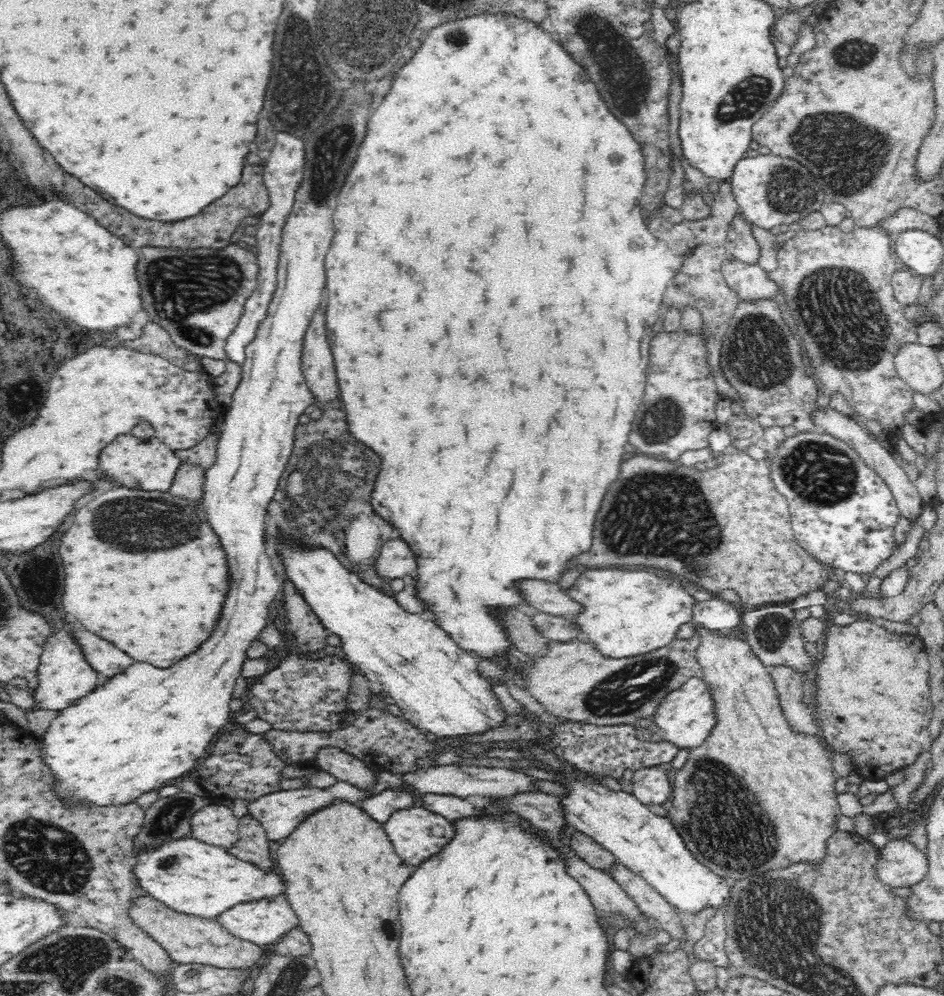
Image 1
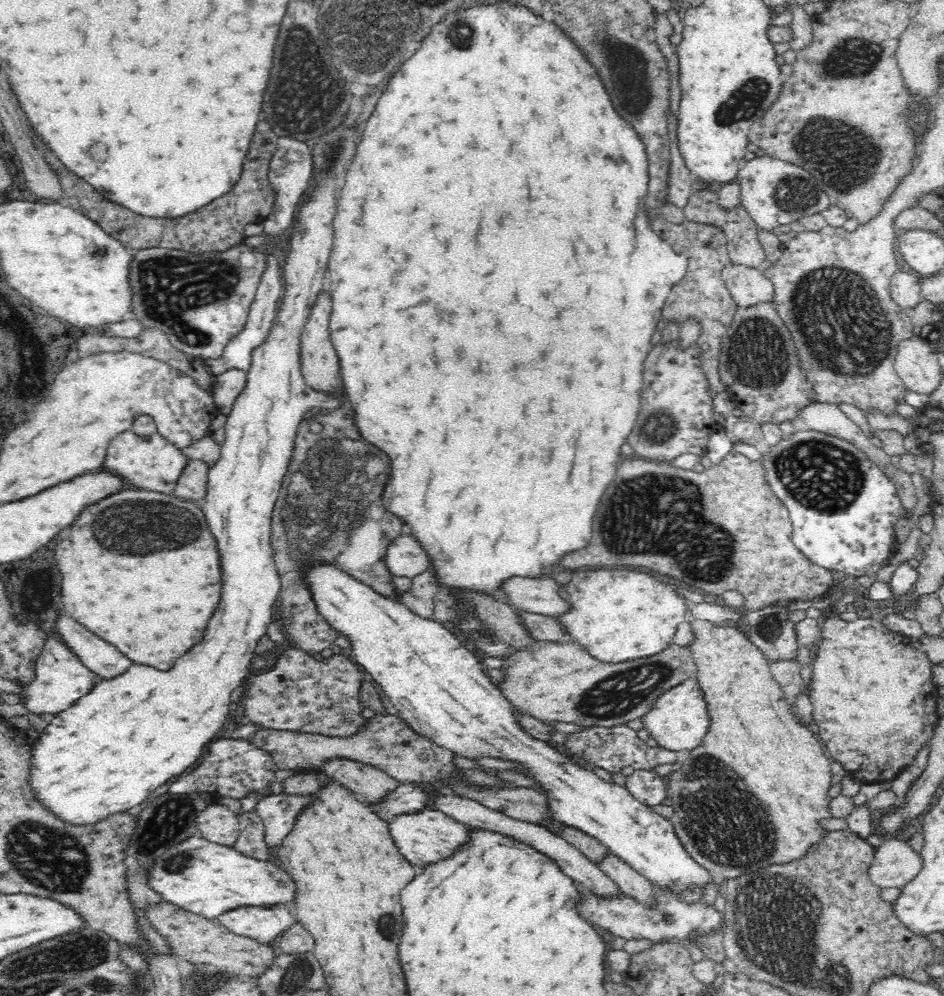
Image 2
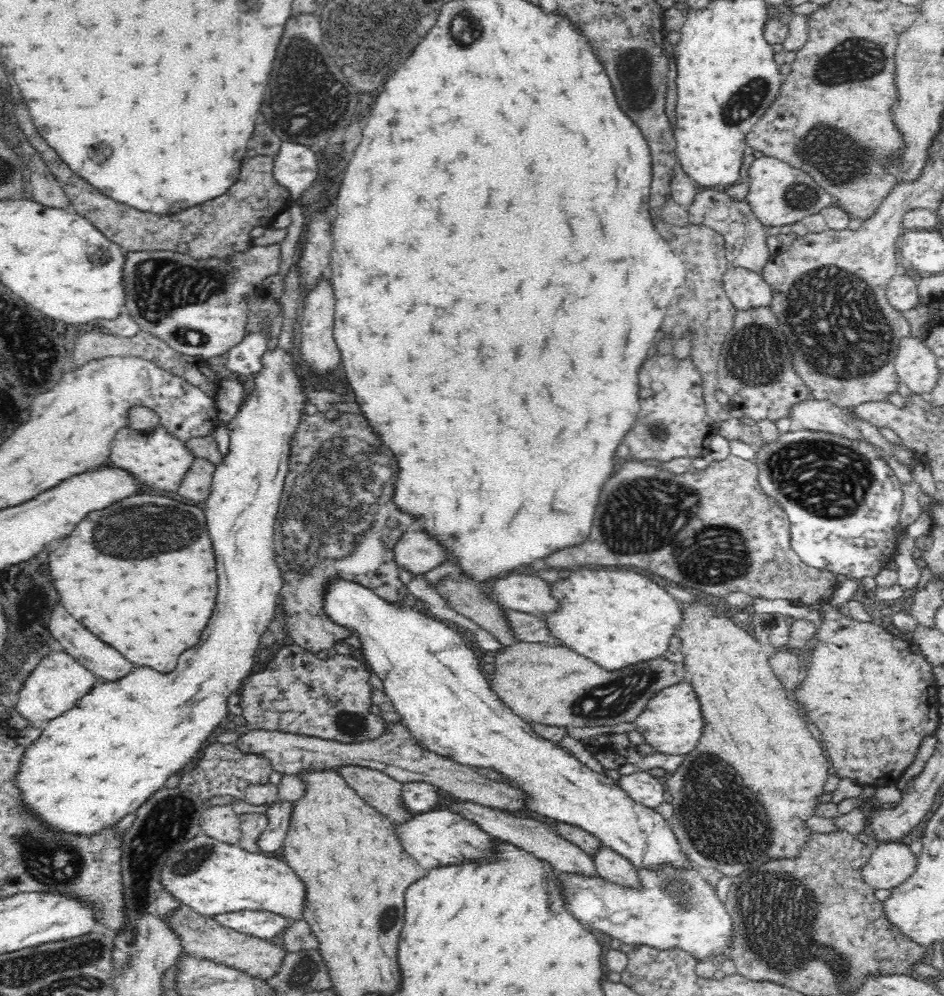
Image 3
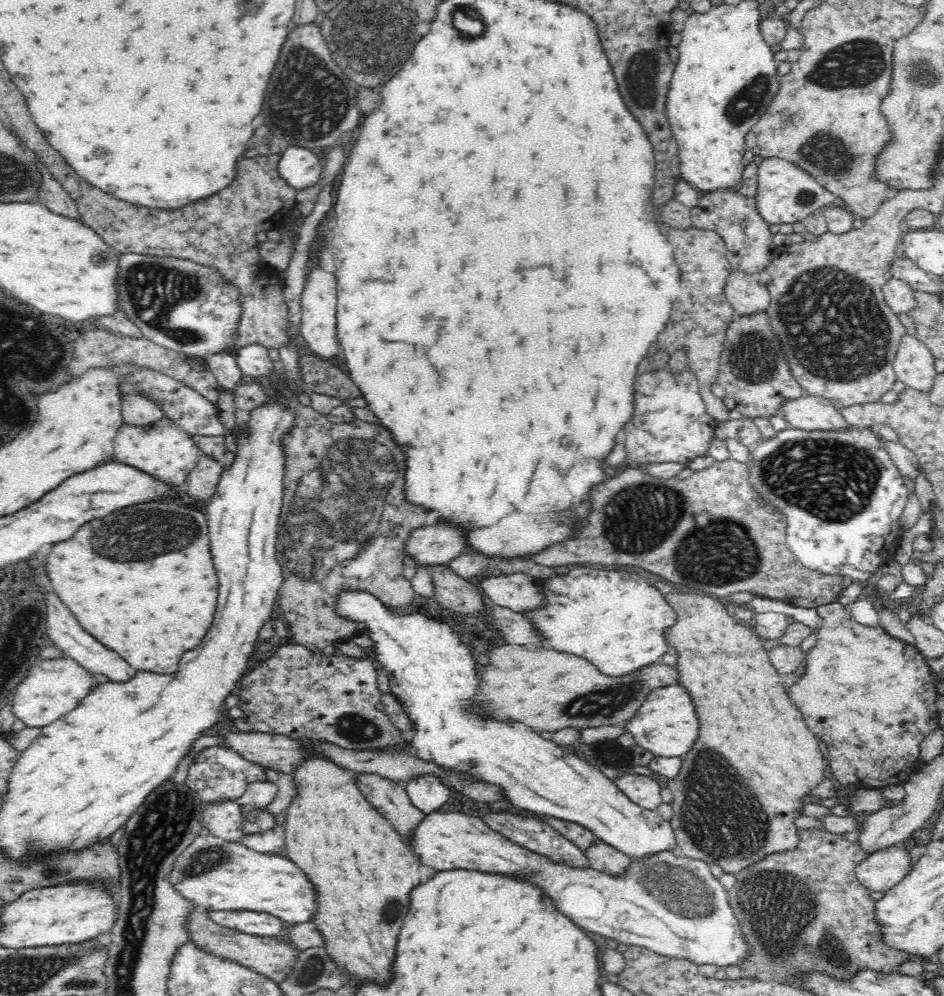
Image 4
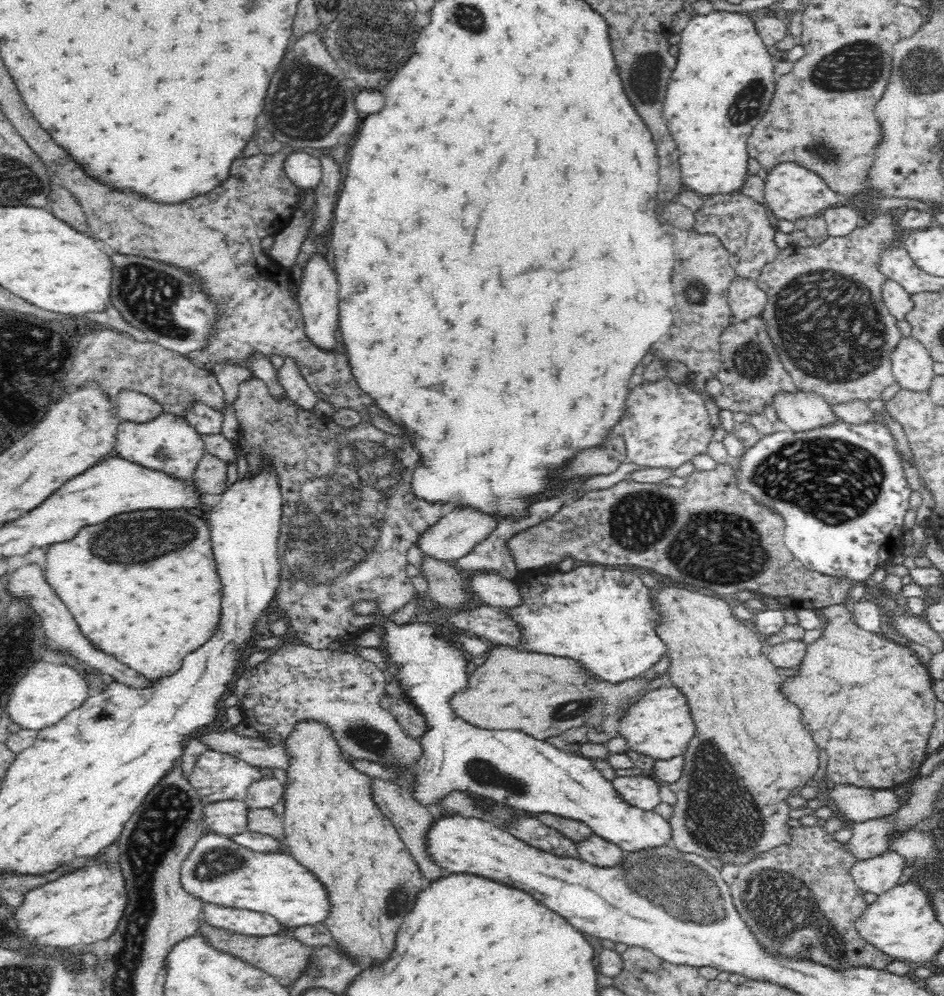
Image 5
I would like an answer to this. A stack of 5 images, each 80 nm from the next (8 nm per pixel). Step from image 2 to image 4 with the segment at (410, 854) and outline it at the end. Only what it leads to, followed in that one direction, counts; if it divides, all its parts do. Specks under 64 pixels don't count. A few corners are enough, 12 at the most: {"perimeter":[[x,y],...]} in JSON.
{"perimeter":[[461,812],[426,813],[420,864],[536,881],[578,926],[702,966],[748,945],[709,865],[625,876],[552,864]]}

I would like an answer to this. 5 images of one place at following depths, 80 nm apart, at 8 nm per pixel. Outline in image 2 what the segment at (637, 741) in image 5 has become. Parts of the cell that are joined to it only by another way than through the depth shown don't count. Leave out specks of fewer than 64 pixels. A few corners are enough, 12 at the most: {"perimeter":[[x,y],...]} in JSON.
{"perimeter":[[698,679],[657,698],[641,721],[658,745],[682,754],[710,728]]}

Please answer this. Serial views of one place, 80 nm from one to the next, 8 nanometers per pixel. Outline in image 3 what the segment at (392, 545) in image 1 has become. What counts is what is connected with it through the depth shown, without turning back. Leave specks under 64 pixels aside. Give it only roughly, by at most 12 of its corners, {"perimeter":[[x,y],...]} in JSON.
{"perimeter":[[406,531],[394,544],[394,564],[425,574],[446,554],[425,532]]}

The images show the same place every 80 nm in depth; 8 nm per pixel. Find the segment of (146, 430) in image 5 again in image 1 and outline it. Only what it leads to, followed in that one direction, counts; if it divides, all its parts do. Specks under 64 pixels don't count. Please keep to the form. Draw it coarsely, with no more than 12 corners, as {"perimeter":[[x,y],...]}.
{"perimeter":[[118,436],[98,454],[110,484],[167,492],[181,461],[157,438]]}

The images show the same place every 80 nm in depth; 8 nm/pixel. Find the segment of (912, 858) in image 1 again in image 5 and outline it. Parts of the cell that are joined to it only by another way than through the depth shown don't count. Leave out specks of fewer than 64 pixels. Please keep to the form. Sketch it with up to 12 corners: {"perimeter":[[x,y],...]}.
{"perimeter":[[888,849],[860,859],[850,874],[879,895],[898,884],[906,859]]}

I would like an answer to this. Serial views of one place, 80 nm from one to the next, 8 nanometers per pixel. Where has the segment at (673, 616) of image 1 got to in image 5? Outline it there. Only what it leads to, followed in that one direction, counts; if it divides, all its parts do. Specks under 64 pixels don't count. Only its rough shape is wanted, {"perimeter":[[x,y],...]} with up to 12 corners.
{"perimeter":[[525,572],[518,648],[610,682],[666,655],[632,572]]}

